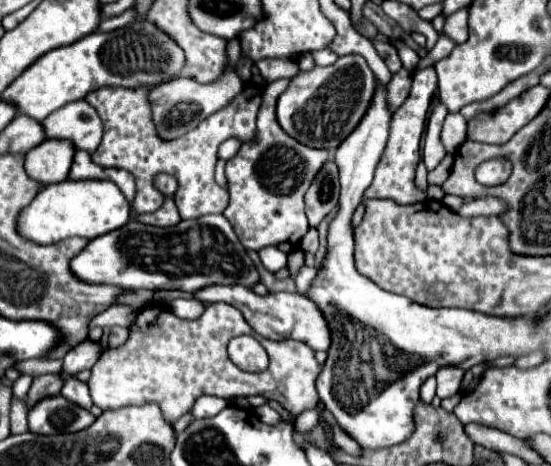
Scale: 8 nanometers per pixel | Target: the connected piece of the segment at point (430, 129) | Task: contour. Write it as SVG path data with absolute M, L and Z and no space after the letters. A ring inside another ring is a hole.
M436 102L432 108L428 126L426 126L426 140L424 140L424 152L422 152L422 160L424 160L428 172L432 172L446 154L444 144L440 140L440 132L442 132L442 124L444 124L446 114L448 114L446 108L442 108L442 104Z

